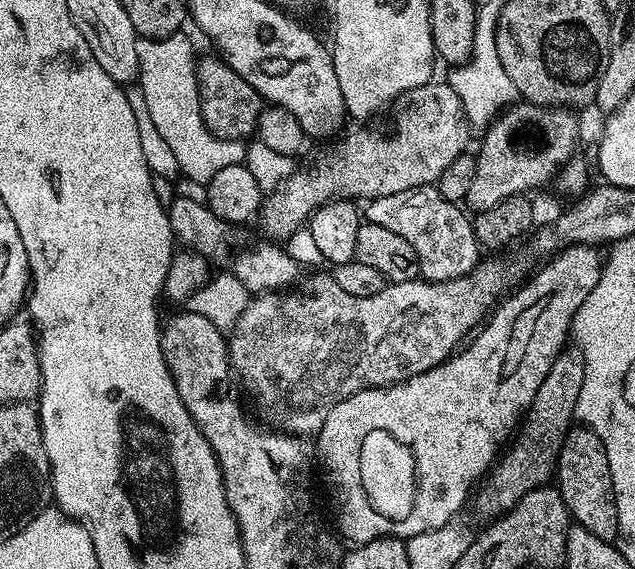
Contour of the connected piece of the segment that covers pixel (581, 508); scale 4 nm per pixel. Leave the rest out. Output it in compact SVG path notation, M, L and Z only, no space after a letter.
M581 424L570 427L560 441L553 472L557 474L557 489L572 519L599 539L614 541L619 533L619 513L612 492L608 457L600 437Z

